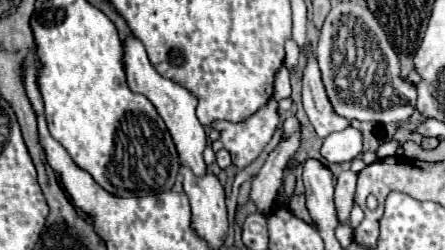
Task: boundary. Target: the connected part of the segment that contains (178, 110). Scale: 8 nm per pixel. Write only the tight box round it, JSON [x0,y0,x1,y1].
[123,36,207,174]

